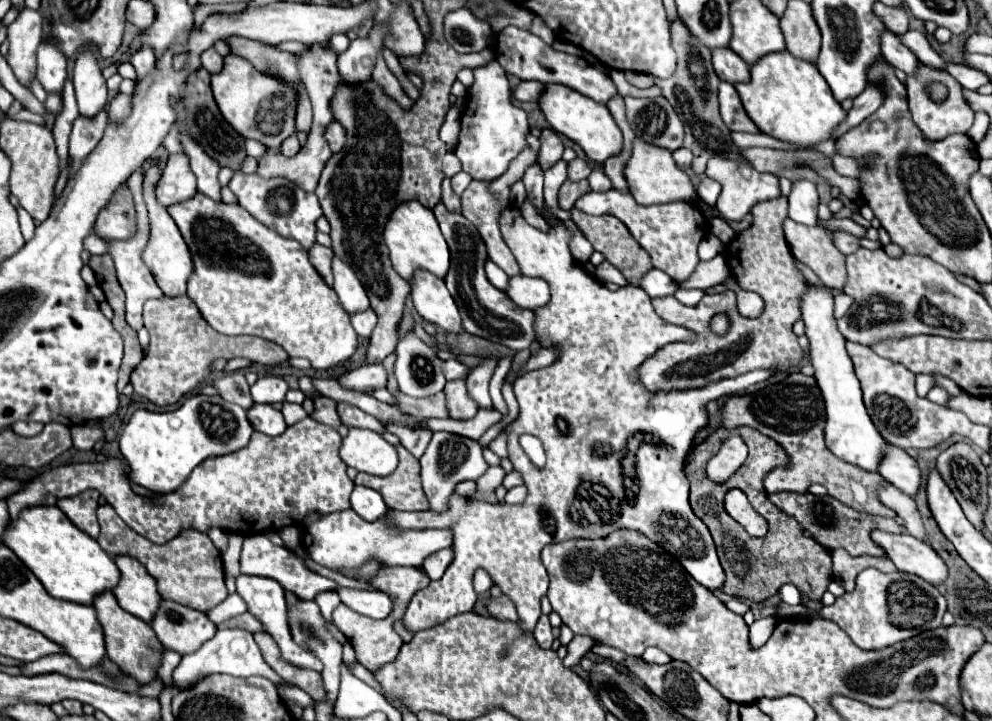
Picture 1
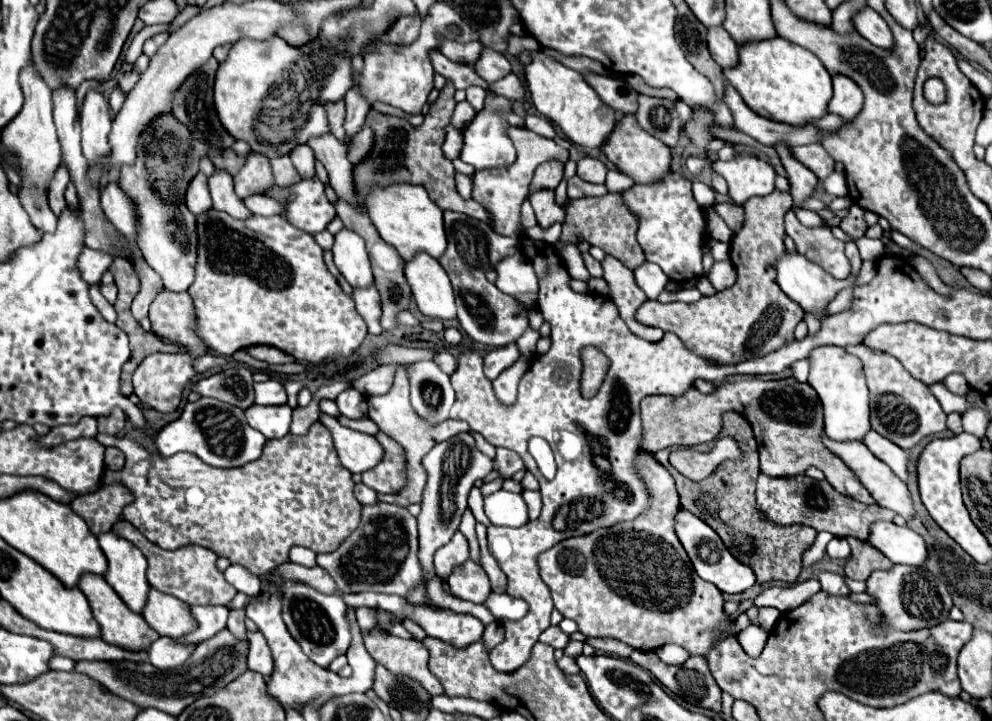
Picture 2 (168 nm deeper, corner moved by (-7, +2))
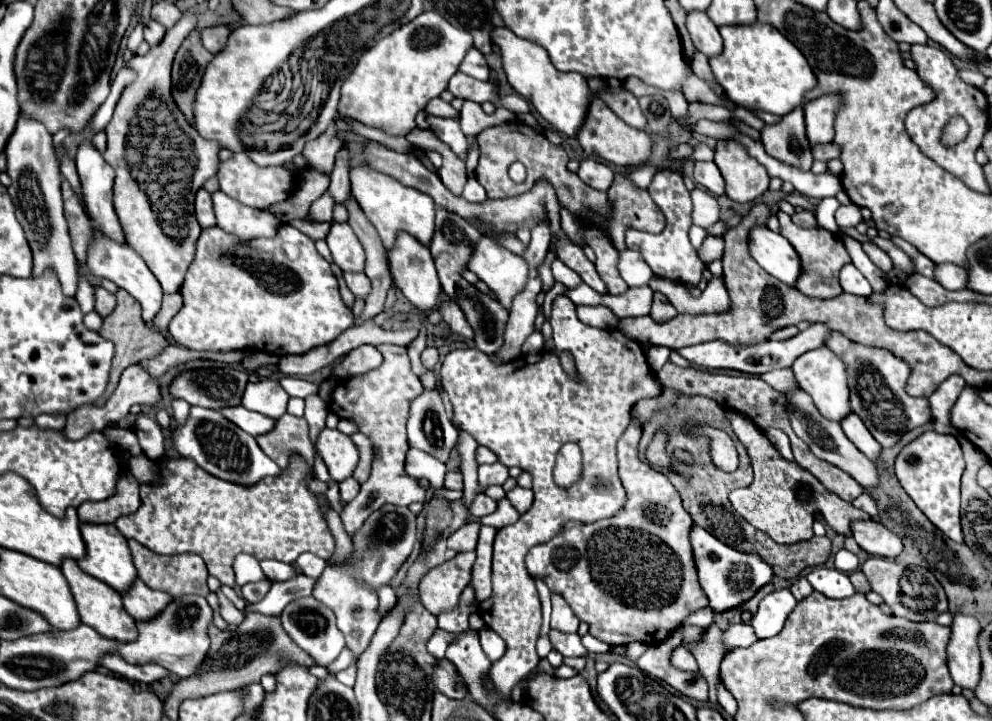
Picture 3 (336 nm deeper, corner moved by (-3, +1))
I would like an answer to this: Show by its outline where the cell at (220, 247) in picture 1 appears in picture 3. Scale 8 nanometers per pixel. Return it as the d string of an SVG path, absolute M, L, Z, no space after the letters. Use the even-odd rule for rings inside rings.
M281 225L277 237L257 239L241 245L237 237L219 227L203 229L197 241L197 255L189 265L181 285L183 307L171 319L171 337L195 351L233 351L261 349L269 355L301 355L313 347L331 343L345 329L353 327L353 313L341 301L337 279L331 265L317 253L315 243L291 225Z

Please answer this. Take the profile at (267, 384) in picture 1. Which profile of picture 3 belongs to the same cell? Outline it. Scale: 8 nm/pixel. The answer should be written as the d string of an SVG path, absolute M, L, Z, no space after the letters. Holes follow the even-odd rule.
M261 379L257 383L247 383L247 389L243 393L243 407L249 411L257 411L265 417L271 417L277 421L287 411L289 395L281 387L279 381L273 379Z

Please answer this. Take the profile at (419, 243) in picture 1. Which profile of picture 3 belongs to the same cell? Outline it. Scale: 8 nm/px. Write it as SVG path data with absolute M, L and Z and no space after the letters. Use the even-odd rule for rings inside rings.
M369 165L351 167L349 179L351 179L353 199L357 201L361 211L367 215L371 225L377 229L385 249L393 247L397 231L411 233L423 245L427 245L431 241L433 227L435 227L435 223L433 223L435 221L435 203L429 195L425 195L413 187L405 187L397 179L393 179L385 173L379 173L377 169L371 169Z

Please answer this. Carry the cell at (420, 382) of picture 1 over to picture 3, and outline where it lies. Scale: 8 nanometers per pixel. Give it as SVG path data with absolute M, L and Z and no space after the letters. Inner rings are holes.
M437 387L423 391L413 401L413 413L407 421L409 445L447 463L457 441L457 427L449 421Z

